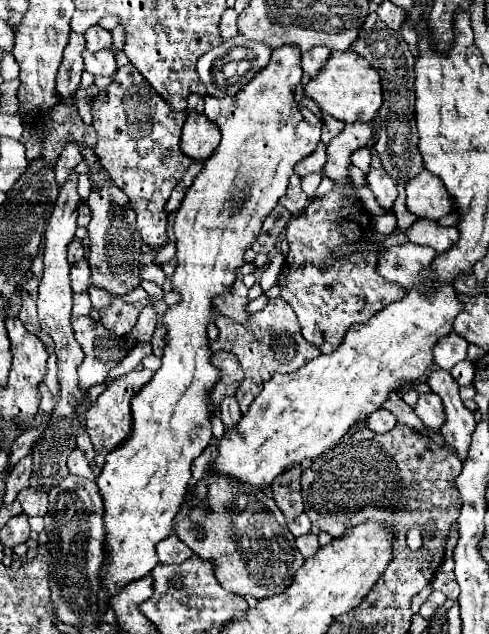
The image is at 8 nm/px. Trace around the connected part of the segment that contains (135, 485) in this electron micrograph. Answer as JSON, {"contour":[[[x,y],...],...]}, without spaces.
{"contour":[[[284,45],[272,51],[272,61],[264,71],[256,73],[252,83],[234,97],[204,97],[204,115],[218,125],[222,141],[204,163],[200,175],[196,175],[192,187],[186,191],[180,209],[174,217],[176,235],[176,257],[178,267],[172,275],[172,287],[182,295],[182,303],[174,305],[164,315],[164,325],[168,329],[166,349],[162,357],[162,367],[154,373],[152,381],[132,399],[132,437],[124,447],[114,449],[106,457],[100,477],[96,479],[102,501],[104,501],[104,561],[100,567],[100,613],[106,613],[110,599],[128,583],[142,579],[158,565],[156,545],[166,539],[174,529],[174,517],[178,515],[188,481],[192,477],[192,461],[210,445],[212,427],[208,417],[208,405],[204,405],[204,389],[216,381],[216,369],[210,363],[210,347],[206,337],[206,327],[212,319],[212,299],[226,293],[234,279],[236,269],[244,265],[244,251],[256,241],[260,227],[268,213],[276,207],[278,199],[286,193],[288,179],[294,173],[294,165],[304,157],[312,155],[320,143],[322,121],[308,109],[302,109],[292,89],[302,79],[300,49],[294,45]]]}

